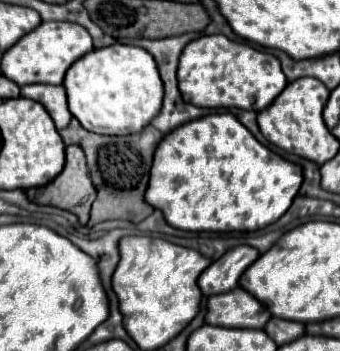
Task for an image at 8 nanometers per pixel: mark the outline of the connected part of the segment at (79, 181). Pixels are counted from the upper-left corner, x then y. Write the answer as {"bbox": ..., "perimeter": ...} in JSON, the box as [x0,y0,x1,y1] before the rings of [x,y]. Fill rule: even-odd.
{"bbox":[48,146,96,224],"perimeter":[[[68,146],[66,156],[80,158],[80,160],[64,166],[64,172],[54,178],[54,180],[60,180],[62,184],[54,182],[54,186],[50,188],[48,194],[58,194],[58,206],[76,214],[80,224],[86,224],[88,214],[90,214],[90,206],[96,198],[96,190],[94,190],[92,180],[88,176],[84,150],[80,146]]]}

